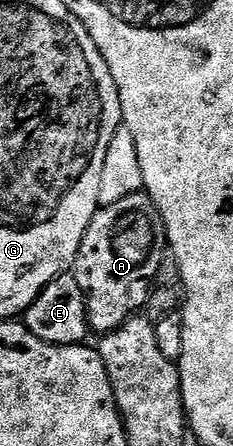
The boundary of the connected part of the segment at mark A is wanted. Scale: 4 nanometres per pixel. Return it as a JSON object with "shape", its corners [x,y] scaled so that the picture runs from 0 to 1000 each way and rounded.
{"shape":[[[622,426],[528,442],[498,460],[425,464],[309,592],[313,621],[361,657],[391,744],[455,751],[622,691],[670,603],[687,603],[687,585],[717,567],[712,509]]]}

